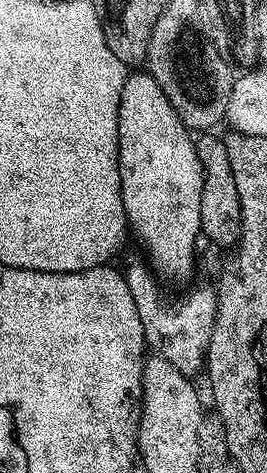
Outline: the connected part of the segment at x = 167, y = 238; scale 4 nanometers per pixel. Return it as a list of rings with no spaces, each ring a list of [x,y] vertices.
[[[137,69],[132,73],[126,74],[125,84],[123,85],[123,93],[121,100],[117,106],[117,148],[119,149],[119,181],[121,182],[121,196],[123,197],[123,209],[125,210],[125,222],[128,230],[137,234],[137,239],[141,242],[141,247],[146,251],[147,262],[154,272],[166,284],[169,283],[185,283],[188,284],[189,278],[193,275],[193,266],[197,263],[197,239],[201,235],[201,218],[199,217],[199,201],[203,193],[203,169],[199,165],[199,157],[197,156],[197,144],[194,136],[188,127],[183,125],[183,121],[179,121],[179,113],[175,113],[175,109],[171,109],[171,101],[167,101],[167,97],[163,93],[163,89],[159,89],[159,81],[155,81],[155,77],[150,75],[148,70]]]

